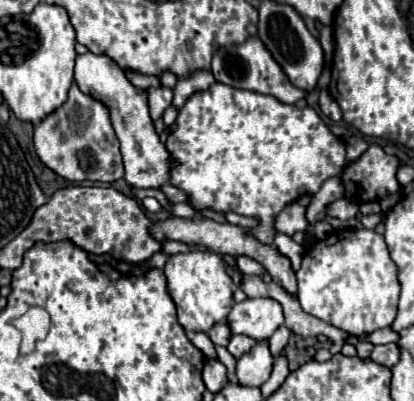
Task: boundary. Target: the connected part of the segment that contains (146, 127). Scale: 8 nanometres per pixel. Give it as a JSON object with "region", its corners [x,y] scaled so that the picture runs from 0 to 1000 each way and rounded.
{"region":[[[225,130],[186,140],[181,204],[196,219],[196,229],[225,239],[263,274],[273,324],[292,359],[307,459],[321,469],[379,469],[379,474],[399,464],[408,454],[408,429],[428,414],[428,404],[408,389],[408,374],[399,369],[384,334],[374,329],[374,309],[360,289],[355,229],[326,219],[302,190],[302,175],[273,160],[263,140],[244,140]]]}

